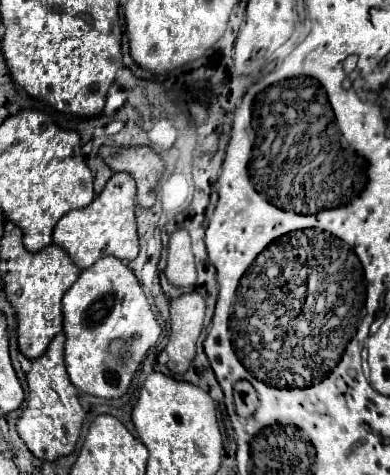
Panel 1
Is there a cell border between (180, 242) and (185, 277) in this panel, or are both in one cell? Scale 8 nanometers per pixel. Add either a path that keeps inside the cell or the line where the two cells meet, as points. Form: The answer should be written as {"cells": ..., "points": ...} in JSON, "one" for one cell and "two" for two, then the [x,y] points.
{"cells":"one","points":[[173,260]]}

